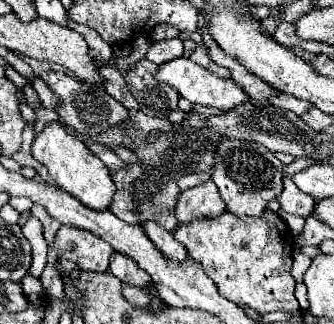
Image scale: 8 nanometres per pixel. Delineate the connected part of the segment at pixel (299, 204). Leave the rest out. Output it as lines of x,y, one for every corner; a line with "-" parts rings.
285,177
283,185
285,185
285,189
283,189
281,197
277,199
281,209
287,213
293,213
293,215
299,215
299,217
311,217
313,203
317,203
317,201
305,193
301,193
291,177

